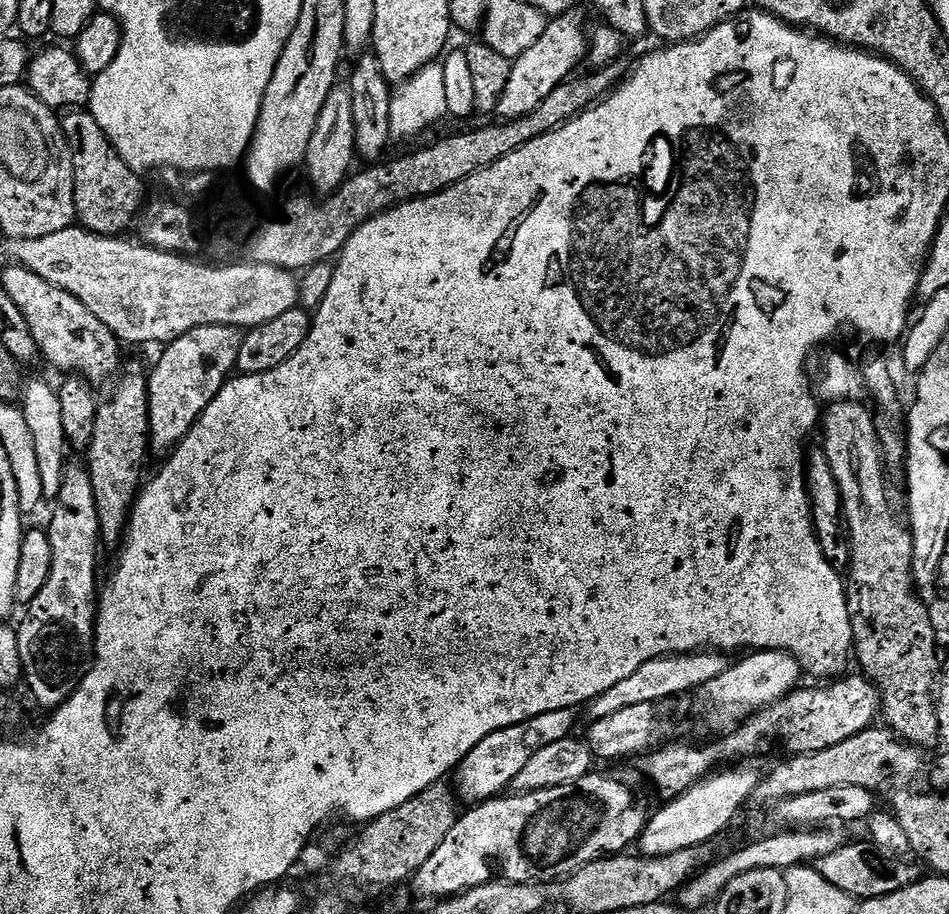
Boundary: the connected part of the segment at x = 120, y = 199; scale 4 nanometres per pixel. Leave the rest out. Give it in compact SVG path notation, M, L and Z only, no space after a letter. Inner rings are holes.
M68 110L63 113L62 123L64 125L64 136L68 140L68 147L72 149L72 165L76 173L74 174L74 206L76 207L77 221L89 232L97 232L99 236L120 236L128 227L137 223L138 217L141 215L142 209L145 207L146 199L144 200L144 184L140 181L141 173L133 167L129 161L118 154L118 150L110 142L107 132L102 130L99 120L93 118L91 111L88 110Z

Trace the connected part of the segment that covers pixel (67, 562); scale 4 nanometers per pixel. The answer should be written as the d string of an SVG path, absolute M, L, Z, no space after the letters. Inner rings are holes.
M69 463L64 469L62 490L54 498L56 509L46 523L46 531L50 538L50 548L54 550L54 566L50 570L50 578L46 578L46 586L26 606L28 612L24 621L18 624L18 654L24 667L23 683L28 684L32 696L47 710L55 710L76 693L76 688L88 671L94 655L96 643L96 610L98 607L98 584L96 588L96 555L102 549L100 527L98 526L98 502L94 502L94 482L90 482L90 474L83 463Z

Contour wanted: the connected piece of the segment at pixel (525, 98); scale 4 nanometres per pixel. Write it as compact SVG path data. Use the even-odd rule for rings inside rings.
M571 10L562 14L561 16L553 16L548 21L548 25L546 26L546 30L542 34L542 38L538 38L538 42L534 42L534 46L530 46L530 50L526 50L526 54L522 54L516 60L512 61L512 69L510 70L510 82L506 82L506 90L502 90L502 98L498 102L498 106L496 107L495 115L499 117L501 121L506 120L517 120L518 118L522 118L526 114L533 112L538 105L540 105L548 95L551 94L555 90L555 88L564 83L565 80L569 79L577 71L575 70L576 66L585 59L586 49L588 47L589 37L586 35L586 28L584 32L584 16L580 13L580 10Z

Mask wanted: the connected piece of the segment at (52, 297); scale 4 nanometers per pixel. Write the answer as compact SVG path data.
M11 267L5 270L2 282L6 286L6 294L10 294L10 298L14 298L14 303L28 320L34 342L40 347L40 356L43 359L48 359L54 367L61 368L64 374L79 374L86 377L94 386L99 385L99 380L110 379L109 381L111 381L121 371L120 348L122 349L122 341L86 306L82 306L82 302L78 302L78 298L74 298L74 294L46 282L46 278L38 278L38 274L34 274L26 268Z

